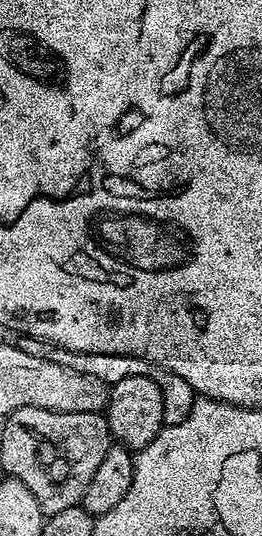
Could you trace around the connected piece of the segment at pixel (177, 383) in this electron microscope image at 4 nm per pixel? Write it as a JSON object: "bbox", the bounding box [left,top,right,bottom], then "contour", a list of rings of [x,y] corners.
{"bbox":[16,336,196,425],"contour":[[[19,336],[16,341],[20,351],[24,355],[36,355],[36,359],[48,359],[48,363],[60,363],[60,367],[68,367],[72,371],[80,371],[80,375],[92,375],[95,379],[104,379],[106,385],[120,383],[120,379],[128,379],[128,375],[144,375],[144,379],[152,379],[156,387],[160,387],[160,395],[164,395],[164,419],[167,425],[184,423],[194,406],[196,396],[194,389],[180,375],[172,375],[164,367],[154,365],[144,359],[136,359],[128,355],[100,355],[88,351],[72,351],[68,347],[53,345],[51,341],[41,341],[38,337]]]}

